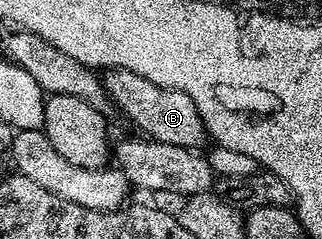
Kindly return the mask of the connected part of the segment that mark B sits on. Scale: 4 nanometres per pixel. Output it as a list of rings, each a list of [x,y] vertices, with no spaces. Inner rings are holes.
[[[125,68],[106,69],[101,77],[103,88],[112,104],[121,109],[128,119],[148,138],[187,149],[196,150],[207,141],[207,132],[203,117],[193,99],[187,92],[163,88],[136,72]]]

